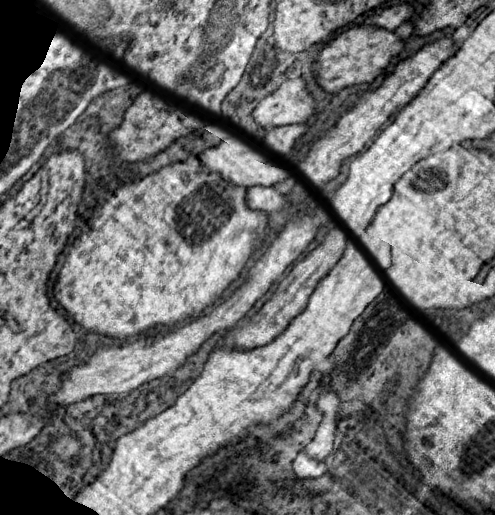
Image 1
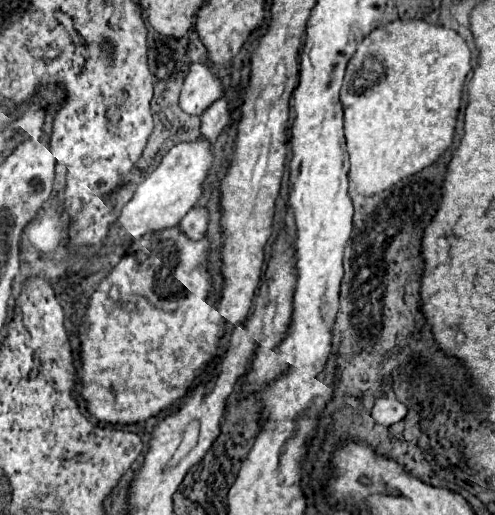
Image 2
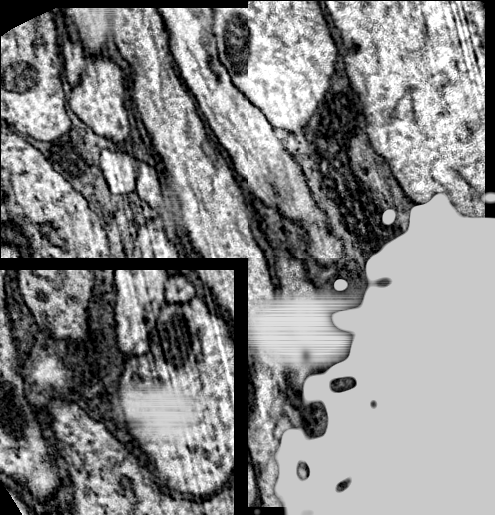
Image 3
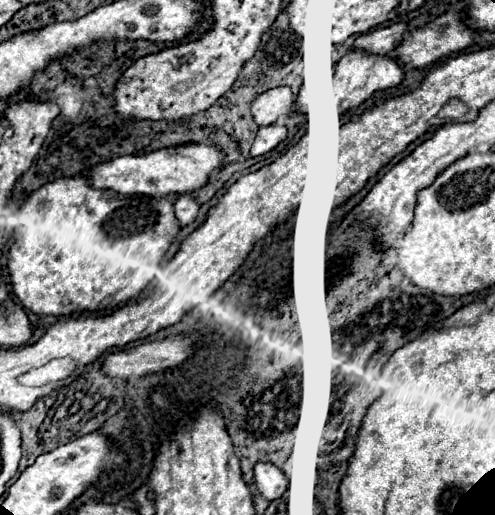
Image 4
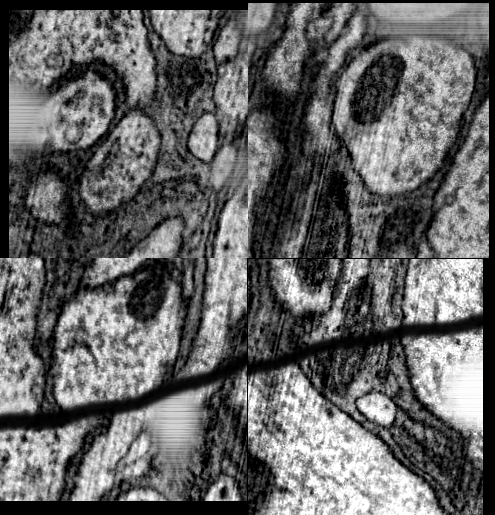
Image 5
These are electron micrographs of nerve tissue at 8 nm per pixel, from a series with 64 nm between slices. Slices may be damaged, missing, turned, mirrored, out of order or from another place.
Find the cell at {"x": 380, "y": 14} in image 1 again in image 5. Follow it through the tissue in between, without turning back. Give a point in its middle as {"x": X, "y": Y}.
{"x": 229, "y": 44}

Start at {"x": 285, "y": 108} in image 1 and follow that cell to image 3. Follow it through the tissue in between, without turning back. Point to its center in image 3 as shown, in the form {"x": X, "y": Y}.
{"x": 120, "y": 172}

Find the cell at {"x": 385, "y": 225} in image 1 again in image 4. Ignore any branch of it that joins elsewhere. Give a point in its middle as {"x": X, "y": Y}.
{"x": 488, "y": 214}

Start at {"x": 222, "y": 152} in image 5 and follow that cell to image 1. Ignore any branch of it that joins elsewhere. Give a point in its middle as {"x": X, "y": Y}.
{"x": 279, "y": 142}

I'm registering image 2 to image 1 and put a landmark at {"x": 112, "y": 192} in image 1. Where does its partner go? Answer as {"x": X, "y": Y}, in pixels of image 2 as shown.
{"x": 90, "y": 303}

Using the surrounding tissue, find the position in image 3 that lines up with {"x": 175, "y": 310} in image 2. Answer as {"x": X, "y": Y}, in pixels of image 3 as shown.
{"x": 197, "y": 355}

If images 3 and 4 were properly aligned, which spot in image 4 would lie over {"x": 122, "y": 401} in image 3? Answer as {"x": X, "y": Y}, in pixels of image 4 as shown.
{"x": 62, "y": 182}

